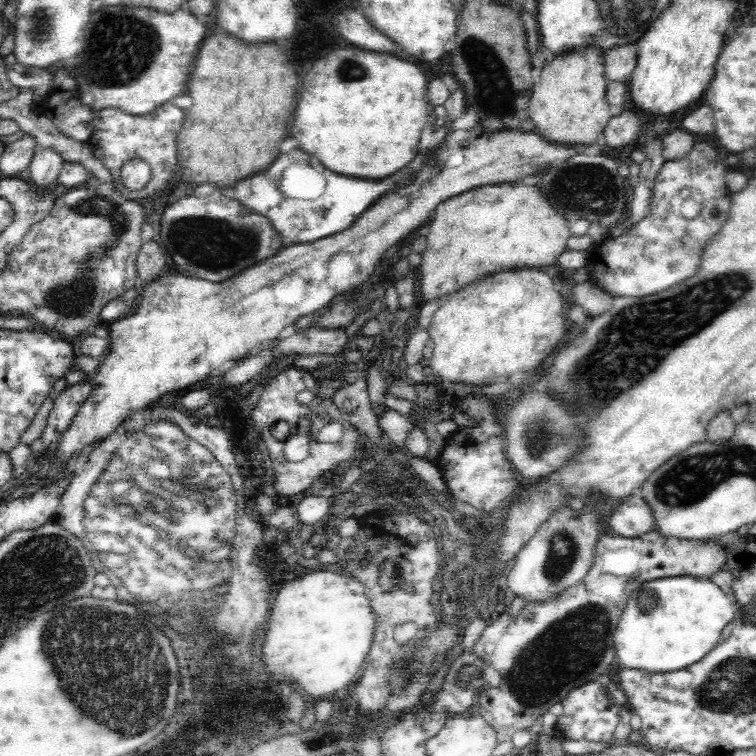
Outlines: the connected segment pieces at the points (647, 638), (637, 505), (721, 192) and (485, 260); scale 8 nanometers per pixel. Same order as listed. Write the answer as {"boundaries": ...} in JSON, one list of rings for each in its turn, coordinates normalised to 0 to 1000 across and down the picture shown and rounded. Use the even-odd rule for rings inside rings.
{"boundaries":[[[[918,762],[860,767],[832,784],[828,802],[819,810],[820,823],[812,836],[816,881],[872,890],[899,888],[929,873],[950,852],[955,833],[976,815],[970,794],[944,769]]],[[[844,653],[836,655],[812,673],[803,701],[823,712],[844,712],[865,701],[862,675],[854,672]]],[[[931,187],[919,189],[910,206],[902,212],[881,213],[869,230],[861,258],[856,262],[858,272],[856,282],[824,304],[819,312],[799,315],[788,323],[787,328],[776,332],[774,354],[780,376],[790,378],[810,394],[823,394],[823,392],[852,394],[852,392],[876,386],[907,370],[907,366],[915,365],[923,357],[929,327],[955,302],[964,284],[968,254],[960,246],[958,235],[960,228],[960,220],[947,202],[947,197]],[[915,253],[921,254],[918,259],[926,267],[926,279],[918,288],[910,290],[899,282],[899,275],[909,257]]],[[[677,241],[638,245],[590,265],[575,275],[561,307],[565,312],[565,327],[558,335],[560,345],[550,357],[562,399],[577,393],[586,397],[620,373],[659,358],[717,356],[737,349],[738,339],[747,332],[750,317],[757,312],[749,287],[738,282],[738,276],[733,276],[720,253],[712,246]]]]}

